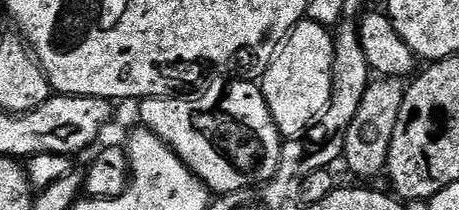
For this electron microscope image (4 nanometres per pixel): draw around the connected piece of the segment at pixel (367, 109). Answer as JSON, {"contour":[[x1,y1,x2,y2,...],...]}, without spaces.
{"contour":[[372,79,366,87,366,95,362,95,362,103,354,115,354,123,350,123,350,131,346,131,344,144,343,164,348,164,348,169,356,177,376,177,388,168,388,148,390,139,394,139,394,123,398,123,398,111,402,111,405,82,400,79]]}

